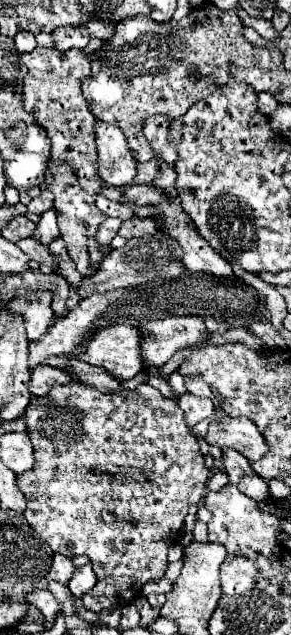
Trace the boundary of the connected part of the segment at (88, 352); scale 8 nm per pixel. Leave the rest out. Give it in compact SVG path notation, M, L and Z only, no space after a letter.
M109 324L109 326L97 328L89 340L89 346L83 352L79 352L75 358L79 358L85 364L103 368L117 380L131 380L143 368L139 344L141 344L141 332L137 328L133 328L129 324Z

